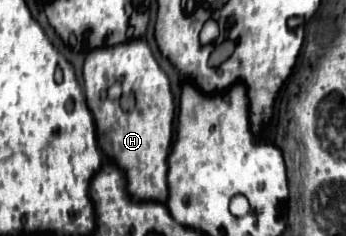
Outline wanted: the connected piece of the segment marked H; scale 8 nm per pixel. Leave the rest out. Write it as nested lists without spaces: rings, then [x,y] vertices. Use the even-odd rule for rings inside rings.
[[[129,39],[113,47],[93,49],[83,65],[85,99],[91,109],[99,147],[127,175],[127,189],[137,201],[167,199],[167,153],[173,139],[173,94],[167,75],[155,61],[145,39]],[[121,79],[121,91],[135,93],[135,109],[125,111],[119,99],[109,99],[109,87]]]

